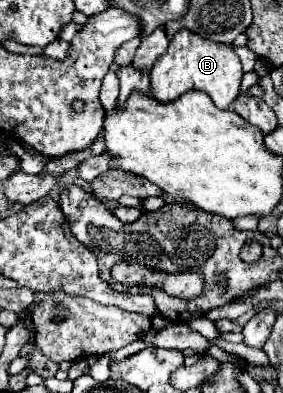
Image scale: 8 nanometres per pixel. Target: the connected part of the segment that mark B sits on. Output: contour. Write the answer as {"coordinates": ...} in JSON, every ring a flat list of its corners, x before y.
{"coordinates":[[184,28,176,32,176,36,170,40,166,54,160,58,160,62,154,64,150,72,150,94,154,100,166,104,180,98,184,92,202,90,214,100,218,108,230,108,240,94,242,74,244,72,240,60,232,46,204,40,202,36]]}

